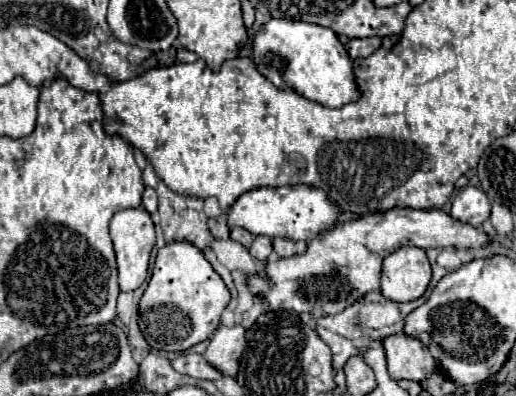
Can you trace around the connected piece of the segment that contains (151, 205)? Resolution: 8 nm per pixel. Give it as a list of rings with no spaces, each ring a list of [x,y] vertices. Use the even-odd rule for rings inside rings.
[[[147,187],[145,193],[143,193],[143,207],[149,211],[149,213],[155,213],[157,211],[157,193],[153,187]]]

